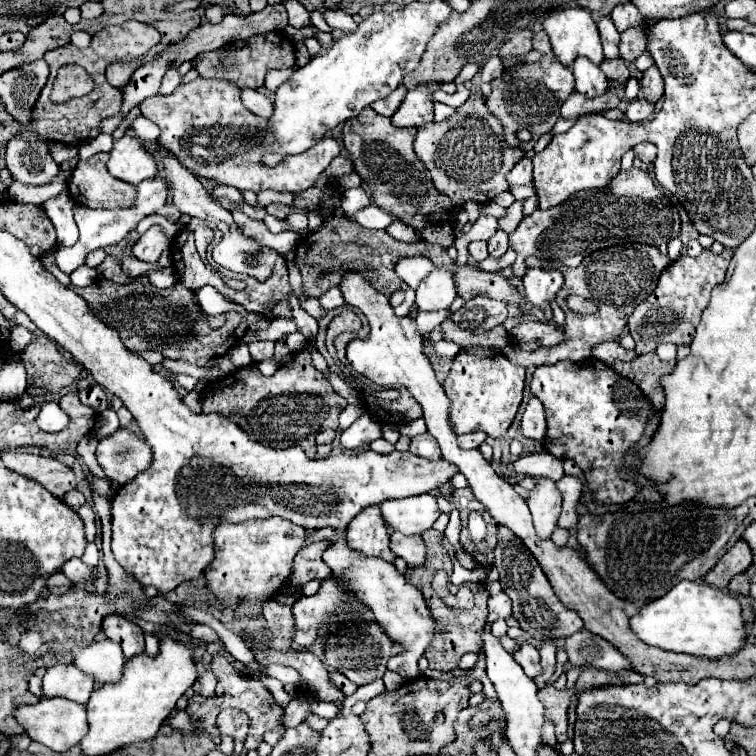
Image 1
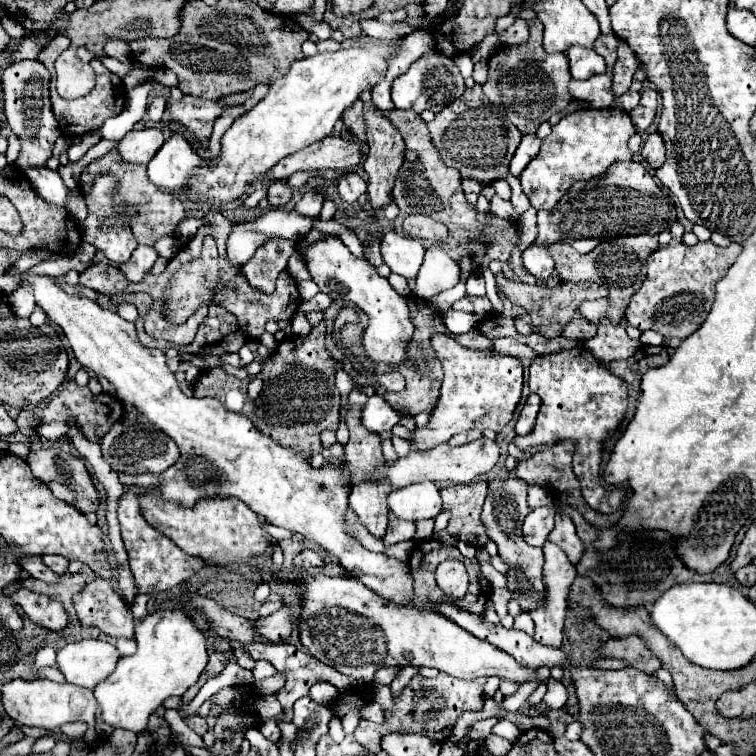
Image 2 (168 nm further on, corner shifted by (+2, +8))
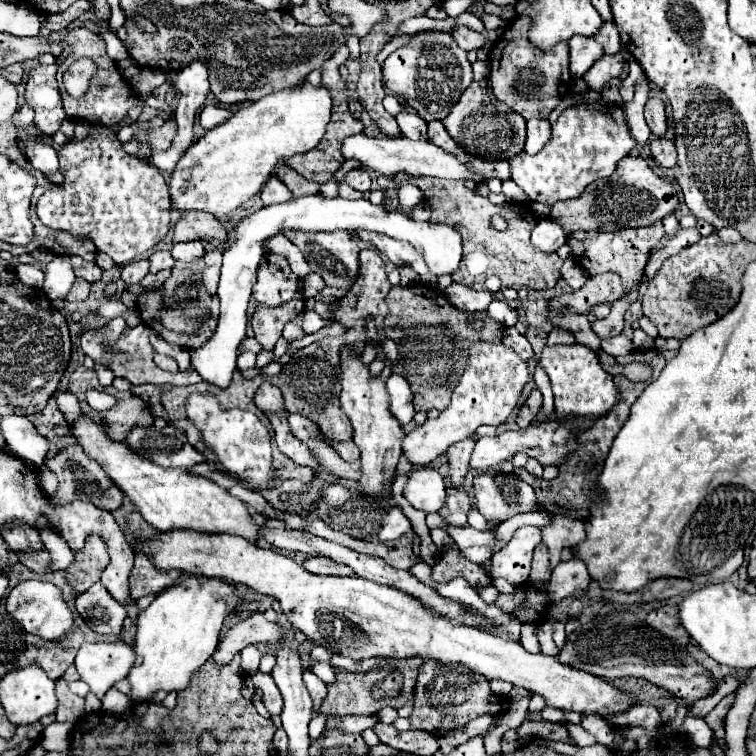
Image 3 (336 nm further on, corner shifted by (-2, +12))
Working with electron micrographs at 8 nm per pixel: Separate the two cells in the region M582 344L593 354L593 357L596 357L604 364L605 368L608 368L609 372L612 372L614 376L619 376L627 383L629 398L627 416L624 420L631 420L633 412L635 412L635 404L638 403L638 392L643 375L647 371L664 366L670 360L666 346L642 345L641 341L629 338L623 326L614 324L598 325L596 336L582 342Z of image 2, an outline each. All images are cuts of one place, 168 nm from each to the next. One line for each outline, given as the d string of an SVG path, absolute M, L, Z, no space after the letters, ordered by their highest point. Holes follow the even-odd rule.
M600 324L594 338L582 342L593 357L608 364L617 360L627 360L642 345L641 341L632 340L623 326Z
M641 345L629 359L617 360L604 365L614 376L619 376L619 378L627 383L629 398L627 416L625 416L624 420L631 420L633 418L643 375L647 371L667 364L670 360L667 351L665 345Z

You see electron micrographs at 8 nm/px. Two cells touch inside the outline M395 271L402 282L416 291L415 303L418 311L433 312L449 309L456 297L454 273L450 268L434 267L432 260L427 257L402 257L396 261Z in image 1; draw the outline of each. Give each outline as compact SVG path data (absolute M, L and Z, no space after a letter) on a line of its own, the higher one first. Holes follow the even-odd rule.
M421 256L402 257L395 265L395 271L401 281L415 291L421 281L431 274L432 269L434 269L432 260Z
M434 267L416 291L418 311L433 312L449 309L456 297L454 273L450 268Z

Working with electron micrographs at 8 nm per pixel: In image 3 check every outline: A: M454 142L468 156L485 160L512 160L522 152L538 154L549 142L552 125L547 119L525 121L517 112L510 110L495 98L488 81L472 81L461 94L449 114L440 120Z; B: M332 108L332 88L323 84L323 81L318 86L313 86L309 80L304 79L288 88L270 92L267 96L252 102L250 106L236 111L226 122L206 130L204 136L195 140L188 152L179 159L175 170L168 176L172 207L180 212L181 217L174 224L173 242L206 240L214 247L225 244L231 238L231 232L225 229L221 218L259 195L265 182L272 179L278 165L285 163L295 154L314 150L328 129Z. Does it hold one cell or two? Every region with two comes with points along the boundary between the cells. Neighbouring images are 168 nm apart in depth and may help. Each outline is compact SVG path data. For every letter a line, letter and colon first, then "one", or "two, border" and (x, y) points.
A: two, border (526, 121), (525, 141), (522, 150)
B: two, border (180, 212), (198, 209), (208, 211), (220, 219)

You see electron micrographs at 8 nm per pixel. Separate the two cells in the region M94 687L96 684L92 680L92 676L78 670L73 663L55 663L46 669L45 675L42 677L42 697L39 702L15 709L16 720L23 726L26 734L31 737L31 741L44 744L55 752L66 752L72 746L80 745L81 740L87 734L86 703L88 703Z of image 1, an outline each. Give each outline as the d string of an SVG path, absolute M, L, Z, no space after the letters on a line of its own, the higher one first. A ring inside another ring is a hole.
M55 663L42 677L43 698L66 698L86 704L96 687L92 676L78 670L73 663Z
M43 698L33 705L25 705L15 709L16 720L23 726L31 741L39 742L55 750L66 752L72 746L80 745L88 731L86 704L72 702L66 698Z

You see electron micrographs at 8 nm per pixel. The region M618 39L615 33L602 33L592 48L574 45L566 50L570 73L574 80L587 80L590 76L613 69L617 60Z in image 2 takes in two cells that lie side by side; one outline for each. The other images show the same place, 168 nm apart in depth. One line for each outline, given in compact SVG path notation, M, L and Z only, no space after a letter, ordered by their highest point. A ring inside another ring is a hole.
M602 33L592 46L603 57L608 71L613 69L617 60L618 39L615 33Z
M574 45L566 50L566 55L574 80L587 80L590 76L608 72L605 60L593 48Z

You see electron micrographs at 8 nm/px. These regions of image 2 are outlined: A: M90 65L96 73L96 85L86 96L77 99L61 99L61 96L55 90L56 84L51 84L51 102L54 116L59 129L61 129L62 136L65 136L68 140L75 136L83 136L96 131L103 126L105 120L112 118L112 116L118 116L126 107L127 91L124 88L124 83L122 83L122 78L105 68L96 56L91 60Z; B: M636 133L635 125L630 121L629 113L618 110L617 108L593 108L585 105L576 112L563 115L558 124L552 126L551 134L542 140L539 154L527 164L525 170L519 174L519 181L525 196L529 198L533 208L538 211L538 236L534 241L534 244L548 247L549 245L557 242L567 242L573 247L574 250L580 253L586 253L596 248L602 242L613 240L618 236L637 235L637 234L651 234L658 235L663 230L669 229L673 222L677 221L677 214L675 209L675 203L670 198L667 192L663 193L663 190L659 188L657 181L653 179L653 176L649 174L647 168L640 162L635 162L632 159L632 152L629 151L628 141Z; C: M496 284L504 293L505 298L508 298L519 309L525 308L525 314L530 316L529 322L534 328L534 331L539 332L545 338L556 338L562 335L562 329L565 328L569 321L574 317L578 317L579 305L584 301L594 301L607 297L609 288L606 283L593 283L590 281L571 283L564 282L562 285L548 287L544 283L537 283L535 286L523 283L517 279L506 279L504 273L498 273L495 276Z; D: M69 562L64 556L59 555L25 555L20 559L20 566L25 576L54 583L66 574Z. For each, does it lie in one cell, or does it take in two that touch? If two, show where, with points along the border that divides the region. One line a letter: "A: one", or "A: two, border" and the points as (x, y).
A: one
B: two, border (631, 159), (615, 161), (598, 176), (577, 180), (555, 205), (538, 211)
C: one
D: two, border (40, 555), (39, 557), (42, 562), (59, 576)

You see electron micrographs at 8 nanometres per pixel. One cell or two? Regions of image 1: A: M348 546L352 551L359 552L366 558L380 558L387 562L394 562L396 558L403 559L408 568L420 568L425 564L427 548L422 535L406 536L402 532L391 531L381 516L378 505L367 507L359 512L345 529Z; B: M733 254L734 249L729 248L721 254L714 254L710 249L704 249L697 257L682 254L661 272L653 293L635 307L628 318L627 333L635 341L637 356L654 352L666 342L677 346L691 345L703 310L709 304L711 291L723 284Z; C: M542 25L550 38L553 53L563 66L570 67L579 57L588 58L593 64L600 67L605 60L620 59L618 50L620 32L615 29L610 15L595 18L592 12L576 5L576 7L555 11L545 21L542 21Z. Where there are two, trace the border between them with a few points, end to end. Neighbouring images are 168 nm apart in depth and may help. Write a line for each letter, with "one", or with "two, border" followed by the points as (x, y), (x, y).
A: two, border (390, 532), (389, 549), (397, 557)
B: one
C: two, border (596, 18), (595, 23), (605, 59)

